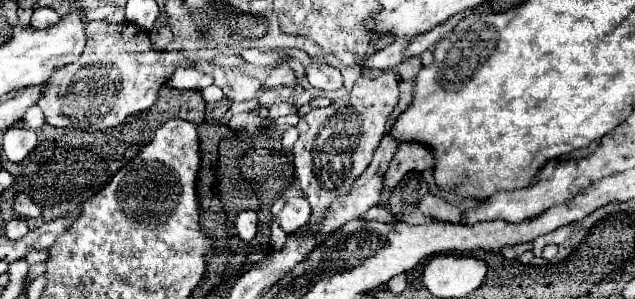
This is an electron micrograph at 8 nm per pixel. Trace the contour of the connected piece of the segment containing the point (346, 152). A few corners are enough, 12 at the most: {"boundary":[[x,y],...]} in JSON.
{"boundary":[[391,72],[305,114],[295,178],[307,234],[369,166],[399,98]]}

